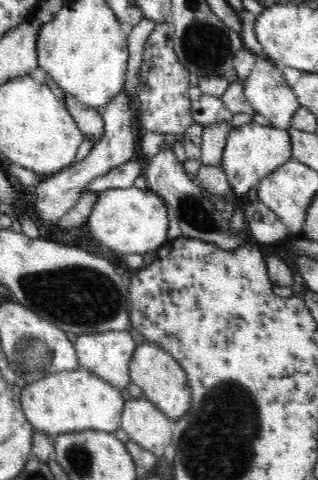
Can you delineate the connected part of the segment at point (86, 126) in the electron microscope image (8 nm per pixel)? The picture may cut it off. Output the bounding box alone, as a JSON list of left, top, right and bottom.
[65,93,104,145]

